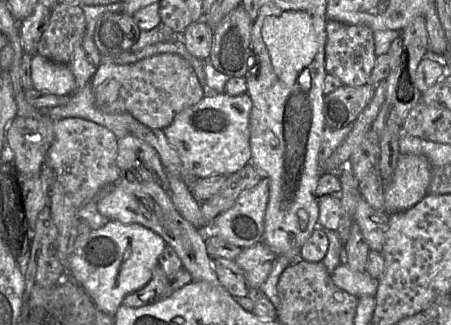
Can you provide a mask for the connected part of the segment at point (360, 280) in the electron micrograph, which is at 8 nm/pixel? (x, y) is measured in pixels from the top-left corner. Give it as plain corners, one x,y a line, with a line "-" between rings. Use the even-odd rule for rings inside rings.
344,261
330,274
333,283
341,290
357,298
362,296
375,297
378,280
367,272
355,272
349,269

